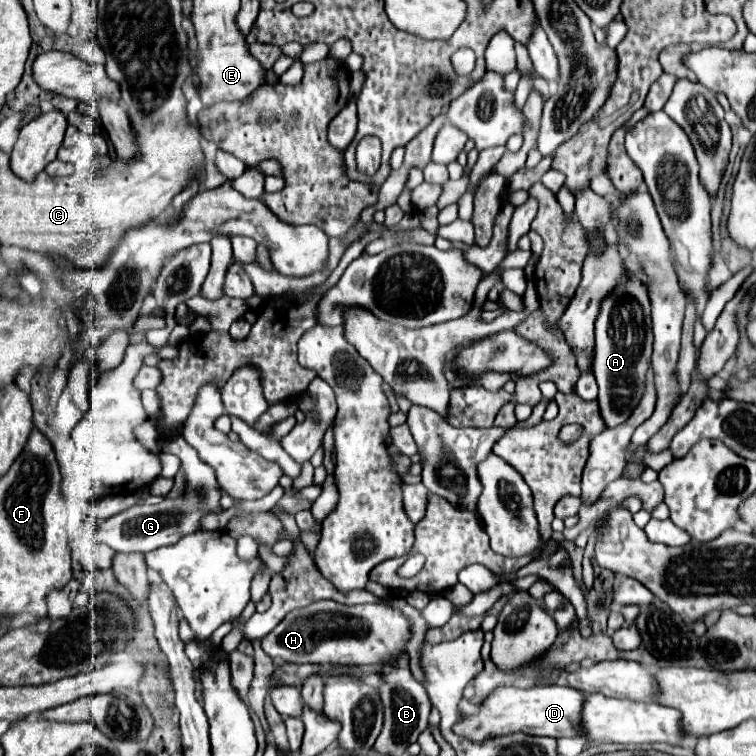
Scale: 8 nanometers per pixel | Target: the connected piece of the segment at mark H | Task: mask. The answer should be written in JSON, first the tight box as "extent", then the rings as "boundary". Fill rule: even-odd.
{"extent":[263,601,411,667],"boundary":[[[319,601],[303,609],[293,609],[269,635],[263,637],[263,649],[273,659],[287,663],[339,663],[345,667],[385,667],[385,661],[393,653],[407,653],[407,643],[411,639],[411,621],[391,605],[341,605],[335,601]]]}

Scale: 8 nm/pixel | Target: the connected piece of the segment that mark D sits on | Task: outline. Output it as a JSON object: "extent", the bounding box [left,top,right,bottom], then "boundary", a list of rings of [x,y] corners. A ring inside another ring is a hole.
{"extent":[453,685,583,743],"boundary":[[[535,685],[531,689],[515,689],[515,687],[497,687],[491,691],[483,703],[481,709],[475,715],[463,715],[461,721],[453,725],[453,733],[467,737],[473,743],[483,743],[489,737],[495,735],[509,735],[509,733],[527,733],[527,735],[547,735],[547,737],[579,737],[583,731],[579,727],[581,719],[581,705],[583,705],[583,695],[577,689],[571,687],[559,687],[559,685]]]}

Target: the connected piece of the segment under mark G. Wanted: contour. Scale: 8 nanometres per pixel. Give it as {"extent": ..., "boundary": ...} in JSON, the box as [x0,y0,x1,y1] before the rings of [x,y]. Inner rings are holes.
{"extent":[93,435,221,553],"boundary":[[[173,435],[171,439],[167,439],[163,443],[163,451],[175,453],[181,459],[181,471],[185,473],[185,493],[181,493],[175,499],[163,499],[159,505],[137,505],[105,519],[101,527],[95,527],[93,533],[95,541],[107,543],[113,551],[121,551],[121,553],[131,553],[131,551],[147,553],[163,545],[173,545],[183,535],[197,533],[201,517],[219,507],[221,487],[213,473],[213,467],[203,463],[199,459],[199,453],[191,445],[187,445],[181,435]]]}

